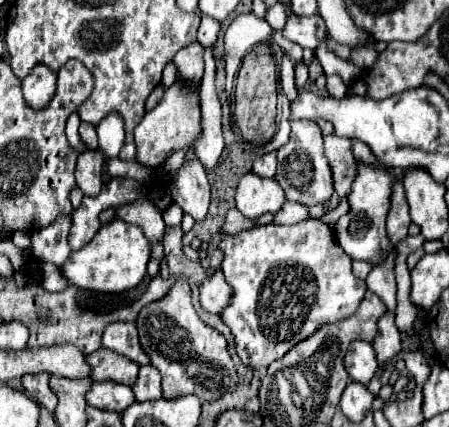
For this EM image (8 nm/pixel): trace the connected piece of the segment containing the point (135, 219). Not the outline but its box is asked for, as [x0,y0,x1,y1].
[115,200,167,242]

